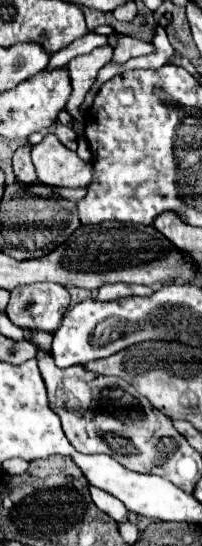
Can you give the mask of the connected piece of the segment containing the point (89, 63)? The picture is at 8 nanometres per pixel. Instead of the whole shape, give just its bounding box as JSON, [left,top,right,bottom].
[67,46,113,130]

